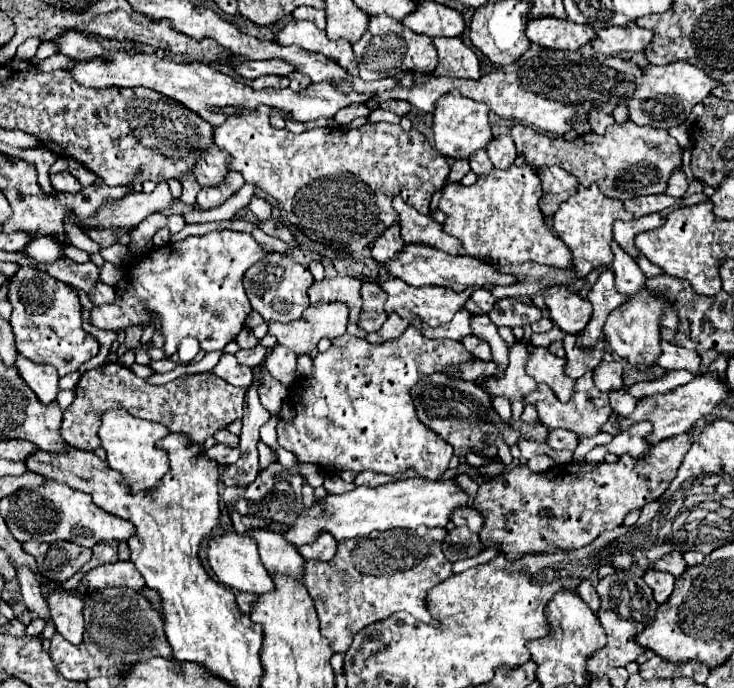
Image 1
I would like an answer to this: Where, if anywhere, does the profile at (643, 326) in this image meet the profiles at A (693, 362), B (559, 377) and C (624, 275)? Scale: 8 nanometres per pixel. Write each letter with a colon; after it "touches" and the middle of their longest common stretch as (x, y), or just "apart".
A: touches (660, 351)
B: apart
C: touches (638, 293)

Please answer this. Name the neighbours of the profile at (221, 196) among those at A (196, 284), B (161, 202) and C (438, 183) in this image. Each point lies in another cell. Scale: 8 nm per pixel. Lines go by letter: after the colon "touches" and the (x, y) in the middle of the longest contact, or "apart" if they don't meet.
A: apart
B: apart
C: touches (239, 173)

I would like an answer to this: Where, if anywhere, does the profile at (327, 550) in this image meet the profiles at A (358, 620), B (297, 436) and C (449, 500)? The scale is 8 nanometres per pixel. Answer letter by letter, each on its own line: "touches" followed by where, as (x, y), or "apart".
A: touches (325, 560)
B: apart
C: touches (318, 535)

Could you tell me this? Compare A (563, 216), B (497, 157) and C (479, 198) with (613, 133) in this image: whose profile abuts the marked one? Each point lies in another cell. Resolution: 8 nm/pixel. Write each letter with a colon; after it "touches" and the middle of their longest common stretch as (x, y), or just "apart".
A: touches (601, 191)
B: touches (514, 143)
C: touches (531, 165)

